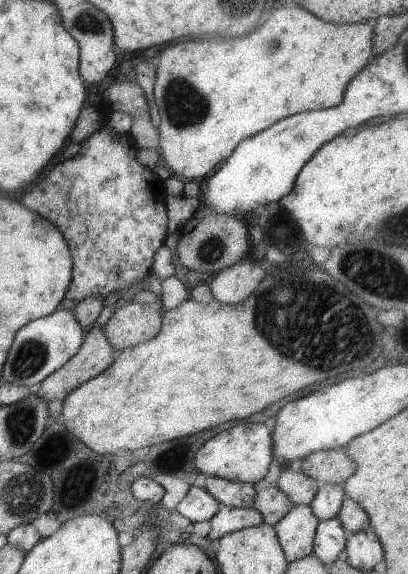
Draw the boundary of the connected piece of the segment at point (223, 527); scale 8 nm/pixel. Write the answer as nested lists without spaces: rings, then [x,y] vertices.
[[[220,505],[219,510],[208,520],[210,530],[206,537],[215,544],[218,538],[223,535],[244,529],[245,527],[254,527],[262,523],[262,517],[258,510],[253,506],[240,509],[227,505]]]

